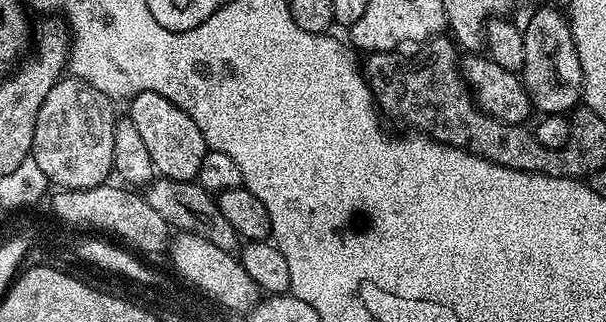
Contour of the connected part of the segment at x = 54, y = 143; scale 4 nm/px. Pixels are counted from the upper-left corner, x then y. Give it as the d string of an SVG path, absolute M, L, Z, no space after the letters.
M63 77L56 85L52 85L52 93L44 97L44 105L36 113L36 129L32 133L32 158L44 177L58 189L92 189L107 182L111 178L114 169L112 157L112 137L114 136L115 104L100 89L92 89L84 81L73 77Z

